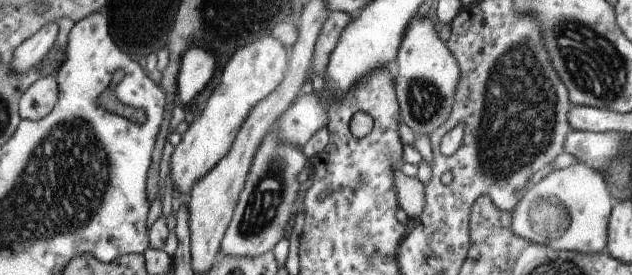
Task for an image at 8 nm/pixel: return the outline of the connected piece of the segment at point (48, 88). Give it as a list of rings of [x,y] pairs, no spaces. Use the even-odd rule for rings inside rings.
[[[52,76],[38,78],[23,91],[18,104],[22,120],[42,119],[54,107],[57,100],[57,83]]]

